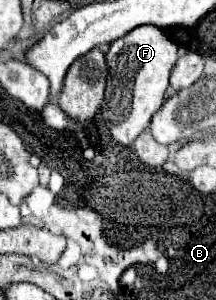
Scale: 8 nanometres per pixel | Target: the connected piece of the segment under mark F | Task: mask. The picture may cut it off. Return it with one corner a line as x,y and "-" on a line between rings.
145,24
131,30
127,36
111,42
105,56
109,76
101,114
115,142
129,148
135,142
135,136
147,130
151,116
161,108
165,100
169,72
177,62
177,44
171,42
161,28

